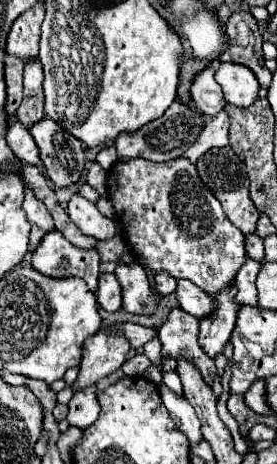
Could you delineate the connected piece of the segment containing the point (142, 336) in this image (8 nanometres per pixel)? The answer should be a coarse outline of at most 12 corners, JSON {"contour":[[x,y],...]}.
{"contour":[[119,323],[133,349],[143,347],[157,329],[141,327],[135,323]]}

